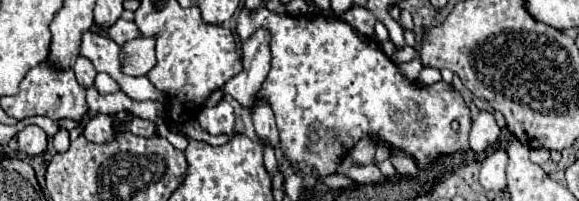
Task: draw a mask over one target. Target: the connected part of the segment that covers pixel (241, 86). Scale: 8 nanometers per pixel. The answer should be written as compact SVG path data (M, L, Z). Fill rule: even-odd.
M267 28L257 30L243 46L243 72L223 86L225 94L231 94L243 108L251 110L257 100L257 92L265 82L271 68L271 32Z

